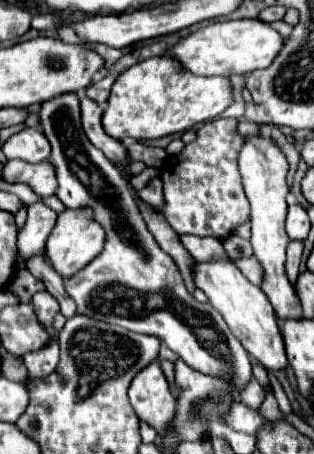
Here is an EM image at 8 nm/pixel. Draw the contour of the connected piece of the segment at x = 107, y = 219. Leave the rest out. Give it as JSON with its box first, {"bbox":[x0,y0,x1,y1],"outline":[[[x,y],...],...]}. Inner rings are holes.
{"bbox":[38,93,252,393],"outline":[[[62,93],[58,97],[52,97],[50,101],[44,101],[38,113],[40,129],[46,135],[46,139],[52,145],[50,163],[54,165],[56,179],[58,179],[58,191],[56,197],[68,207],[68,209],[92,209],[92,219],[102,225],[106,231],[106,243],[102,253],[92,259],[76,277],[70,277],[64,281],[66,293],[76,303],[76,313],[86,317],[96,317],[106,323],[120,325],[134,333],[146,333],[160,337],[174,353],[178,353],[180,359],[184,359],[188,365],[202,373],[222,375],[232,383],[232,389],[236,393],[244,391],[248,379],[252,377],[252,367],[248,361],[248,353],[240,345],[240,341],[232,335],[222,315],[210,305],[210,303],[198,303],[186,289],[184,279],[174,263],[174,259],[160,249],[152,233],[146,229],[146,223],[142,219],[140,207],[136,203],[136,195],[132,193],[128,181],[122,177],[122,173],[116,169],[116,165],[104,157],[84,135],[82,123],[80,123],[80,101],[76,93]]]}

